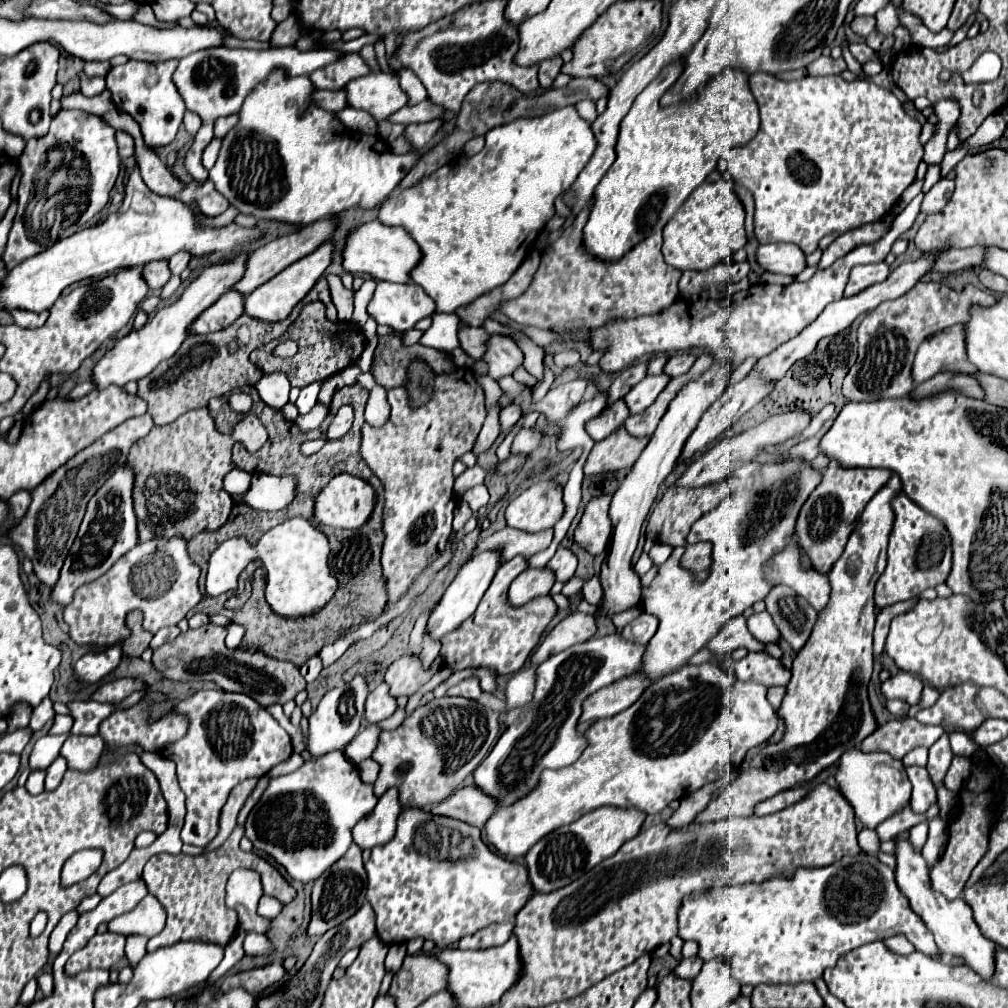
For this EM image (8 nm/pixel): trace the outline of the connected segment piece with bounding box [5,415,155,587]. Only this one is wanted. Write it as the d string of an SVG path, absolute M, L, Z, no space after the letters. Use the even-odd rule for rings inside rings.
M149 415L127 419L125 423L121 423L119 427L115 427L113 431L105 433L101 439L79 451L75 457L71 457L71 461L55 469L41 485L37 485L31 491L31 505L27 513L19 523L7 529L5 535L23 551L25 557L33 561L33 571L41 583L49 587L55 585L55 581L59 579L63 559L67 557L77 537L77 529L81 525L89 499L109 479L109 475L113 475L115 469L127 461L131 445L143 439L153 427L155 423Z

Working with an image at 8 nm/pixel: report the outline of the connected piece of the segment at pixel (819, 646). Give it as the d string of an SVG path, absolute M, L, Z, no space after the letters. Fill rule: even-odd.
M893 471L889 481L867 503L843 555L829 571L831 599L819 611L809 641L793 659L793 677L787 685L785 701L777 711L777 715L787 721L783 741L759 751L751 765L739 773L745 781L737 781L713 797L709 805L697 813L695 823L709 823L731 815L751 815L755 803L815 777L875 731L877 723L867 697L867 685L873 673L873 589L885 569L887 539L895 521L891 501L899 493L901 479Z

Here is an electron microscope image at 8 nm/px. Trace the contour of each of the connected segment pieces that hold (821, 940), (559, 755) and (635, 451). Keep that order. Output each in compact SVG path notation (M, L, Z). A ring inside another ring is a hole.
M867 853L843 857L827 867L797 867L789 877L773 875L761 883L743 883L735 887L699 891L687 897L679 909L679 937L683 941L697 941L699 957L703 961L711 961L715 957L731 959L733 965L739 965L739 983L753 987L763 983L801 983L781 979L815 981L823 975L827 967L833 967L837 959L843 957L847 951L897 933L907 935L907 939L921 953L939 953L935 949L931 933L911 909L907 897L899 891L895 883L895 873L877 857Z
M613 633L609 637L593 637L585 643L577 643L543 661L535 669L537 681L531 703L507 713L505 733L473 773L475 785L499 797L501 805L509 805L519 797L525 797L537 785L543 769L559 769L577 761L587 745L575 731L583 699L597 689L635 673L643 651L645 645L631 645L629 641L623 641L619 633Z
M621 425L621 429L613 431L611 435L607 435L605 439L601 439L599 443L595 443L595 447L591 449L591 453L589 453L587 461L585 461L585 475L593 475L593 473L599 473L599 471L619 471L619 469L633 467L633 463L637 461L637 457L645 449L649 437L633 437L623 427L625 425Z

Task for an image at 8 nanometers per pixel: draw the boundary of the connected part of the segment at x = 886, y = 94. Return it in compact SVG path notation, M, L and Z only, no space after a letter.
M753 73L749 75L749 87L755 95L755 101L761 109L761 129L759 133L751 139L751 143L747 143L745 147L735 147L731 149L727 163L729 163L729 173L735 181L735 185L741 185L745 189L751 191L753 199L755 199L755 237L757 241L789 241L799 245L807 255L813 253L817 249L817 243L821 241L821 237L829 235L829 233L847 233L855 227L861 227L865 223L877 221L881 217L885 217L893 205L899 201L901 193L915 181L917 175L917 165L923 157L923 145L919 143L919 133L921 133L921 123L917 123L915 119L911 119L899 99L883 87L877 87L875 83L871 83L869 79L863 81L845 81L839 75L827 75L827 77L813 77L807 75L799 81L781 81L773 75L767 73Z

